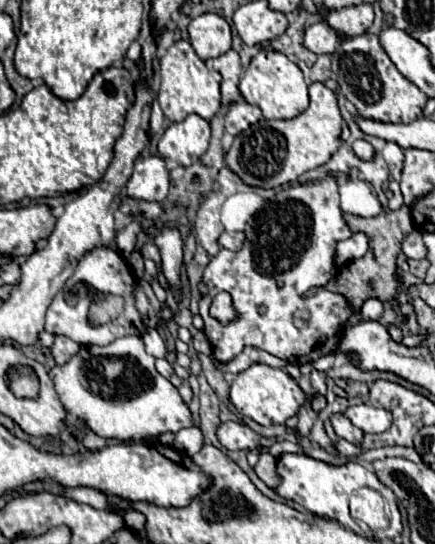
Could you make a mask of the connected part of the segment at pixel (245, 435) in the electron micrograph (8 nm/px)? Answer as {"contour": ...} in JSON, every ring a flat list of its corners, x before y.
{"contour":[[222,422,216,436,226,450,254,450,260,442,260,434,242,422]]}

